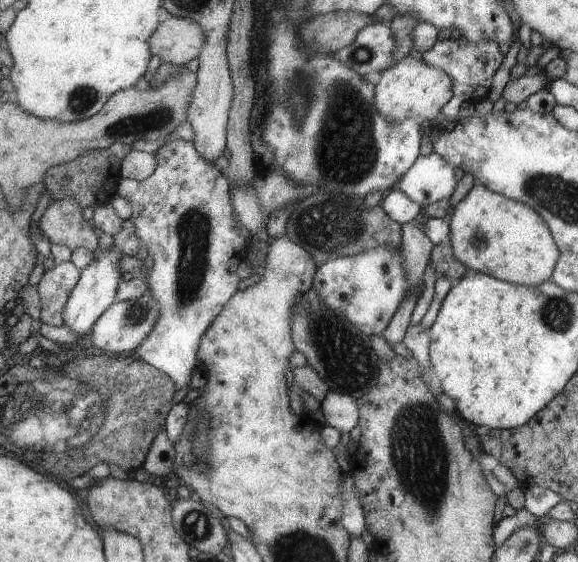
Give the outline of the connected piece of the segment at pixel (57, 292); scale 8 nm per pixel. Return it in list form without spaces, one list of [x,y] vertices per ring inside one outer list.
[[[71,261],[57,262],[54,269],[45,270],[38,284],[42,301],[40,321],[49,325],[64,325],[64,307],[71,290],[79,281],[81,270]]]

